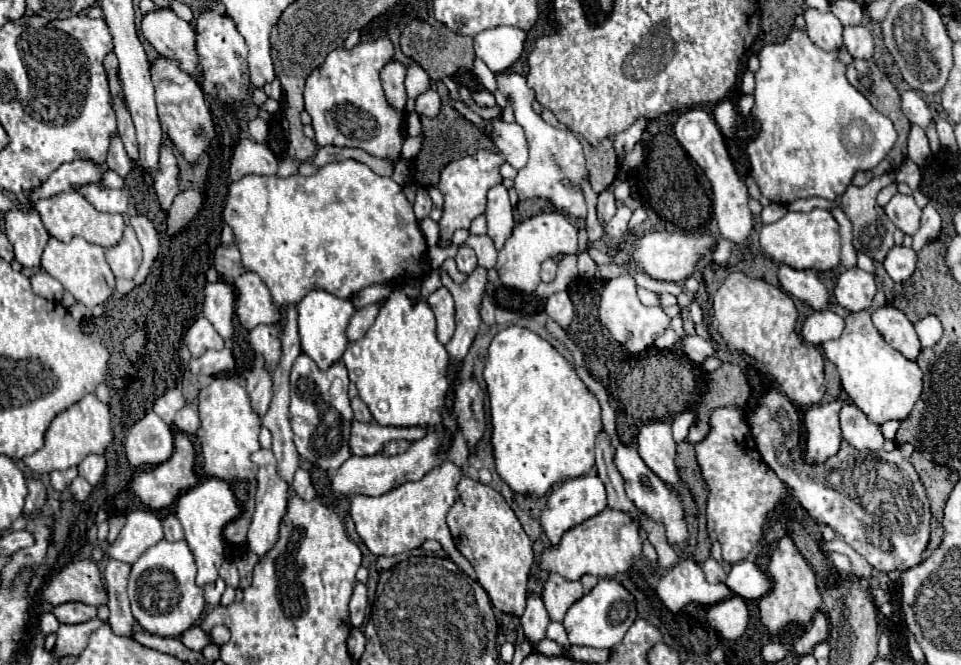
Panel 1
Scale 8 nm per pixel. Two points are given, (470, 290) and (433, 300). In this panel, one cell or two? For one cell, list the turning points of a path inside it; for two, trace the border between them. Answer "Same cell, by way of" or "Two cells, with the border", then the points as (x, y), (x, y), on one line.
Two cells, with the border (443, 286), (450, 290), (456, 305), (456, 332), (454, 332), (450, 342), (445, 345)

